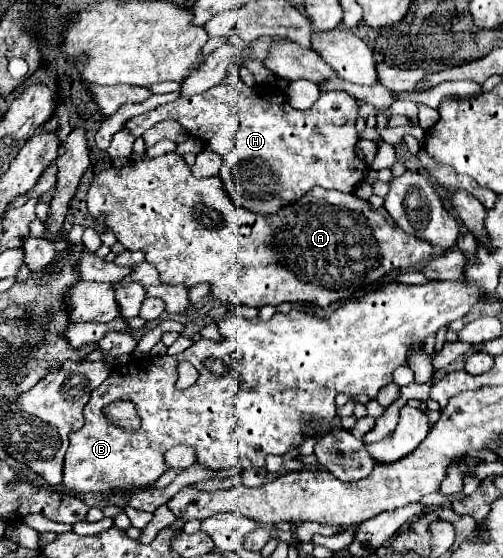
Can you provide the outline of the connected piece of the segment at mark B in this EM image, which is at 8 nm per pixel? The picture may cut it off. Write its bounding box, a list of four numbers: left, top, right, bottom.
[63,281,475,493]

